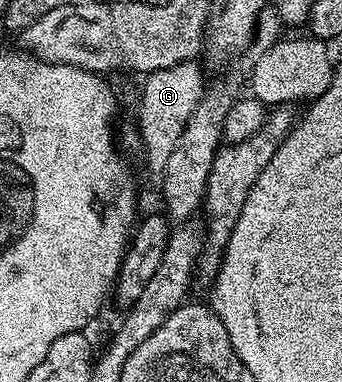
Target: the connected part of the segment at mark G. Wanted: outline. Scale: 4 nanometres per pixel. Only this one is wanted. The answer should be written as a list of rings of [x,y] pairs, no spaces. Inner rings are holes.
[[[197,60],[185,61],[174,67],[161,68],[160,71],[145,76],[142,101],[138,111],[139,138],[143,148],[146,147],[146,163],[150,179],[154,185],[161,184],[165,164],[172,155],[172,150],[179,142],[196,103],[200,101],[206,90],[206,82]]]

